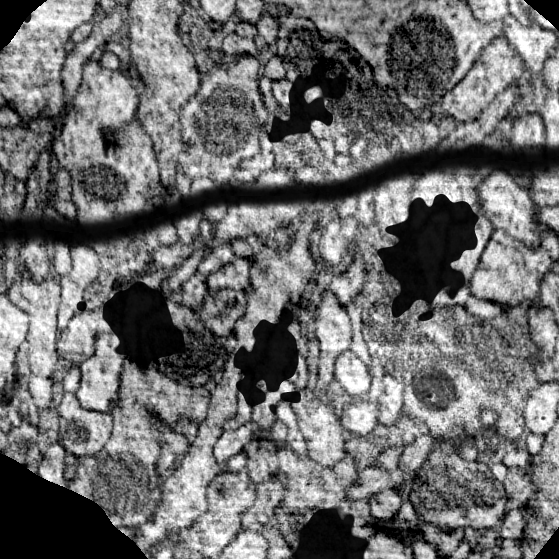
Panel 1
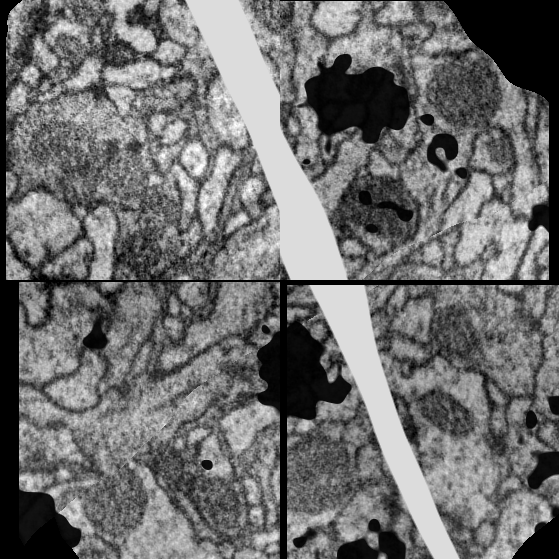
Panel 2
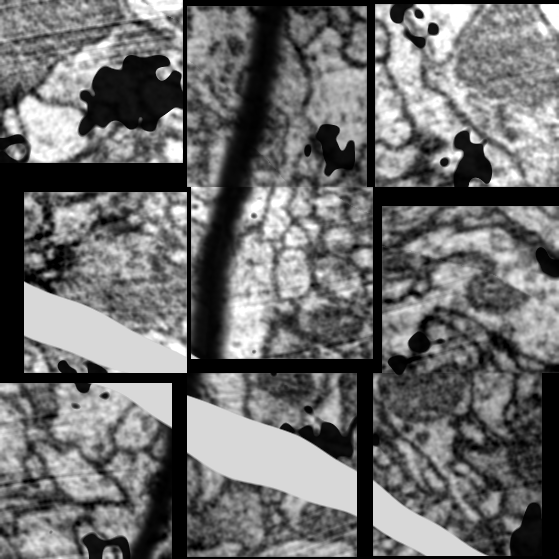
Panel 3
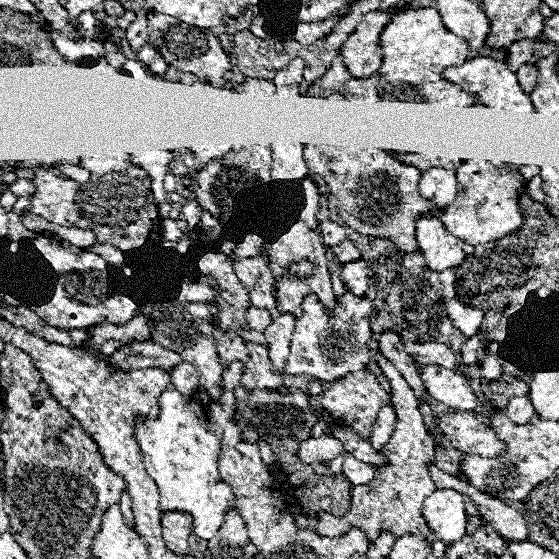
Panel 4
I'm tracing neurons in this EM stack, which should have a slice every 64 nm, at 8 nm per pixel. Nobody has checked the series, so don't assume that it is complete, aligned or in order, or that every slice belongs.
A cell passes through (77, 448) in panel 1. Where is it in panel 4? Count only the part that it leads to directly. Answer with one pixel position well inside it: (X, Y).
(231, 548)

